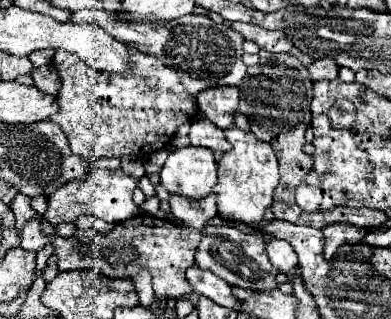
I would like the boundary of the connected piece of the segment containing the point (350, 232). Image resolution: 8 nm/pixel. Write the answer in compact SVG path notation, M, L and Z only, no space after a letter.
M330 223L322 229L324 233L324 257L334 257L336 249L340 245L356 245L364 241L366 231L360 227L354 227L350 223Z

